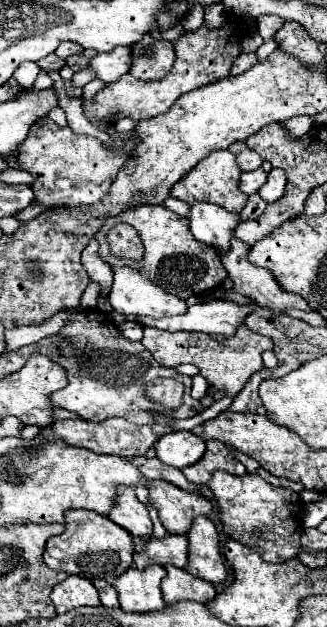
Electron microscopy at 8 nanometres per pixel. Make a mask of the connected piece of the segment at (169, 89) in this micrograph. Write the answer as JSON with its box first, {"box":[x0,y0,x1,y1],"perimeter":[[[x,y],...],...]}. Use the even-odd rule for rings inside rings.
{"box":[82,20,246,124],"perimeter":[[[226,20],[226,24],[218,30],[206,30],[200,26],[196,32],[186,32],[180,40],[174,42],[176,60],[168,76],[164,76],[160,82],[142,82],[134,76],[126,74],[118,82],[108,84],[102,92],[98,92],[90,100],[82,100],[84,116],[92,122],[108,122],[114,124],[120,118],[132,118],[132,120],[148,120],[158,114],[164,114],[170,110],[170,106],[176,102],[178,96],[208,86],[212,82],[218,82],[230,74],[230,66],[234,58],[238,58],[240,42],[246,38],[246,22],[244,20]]]}

